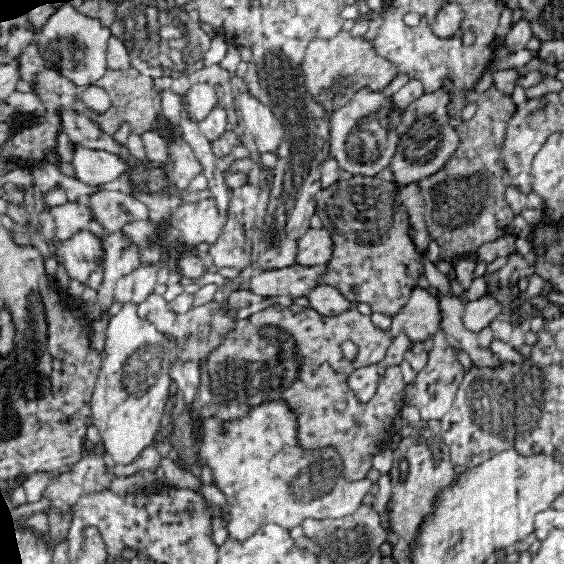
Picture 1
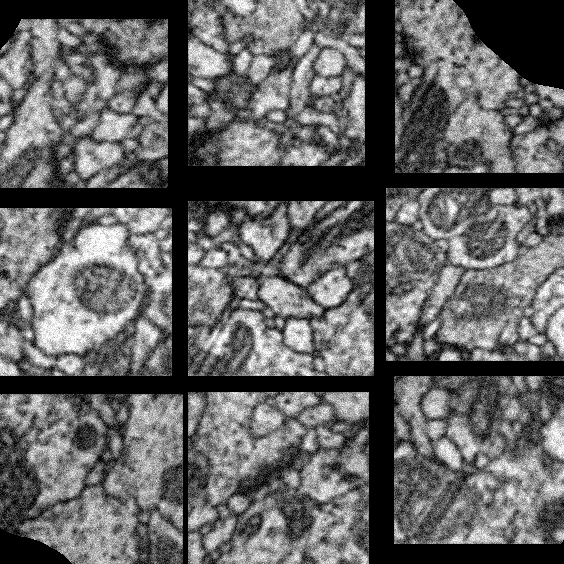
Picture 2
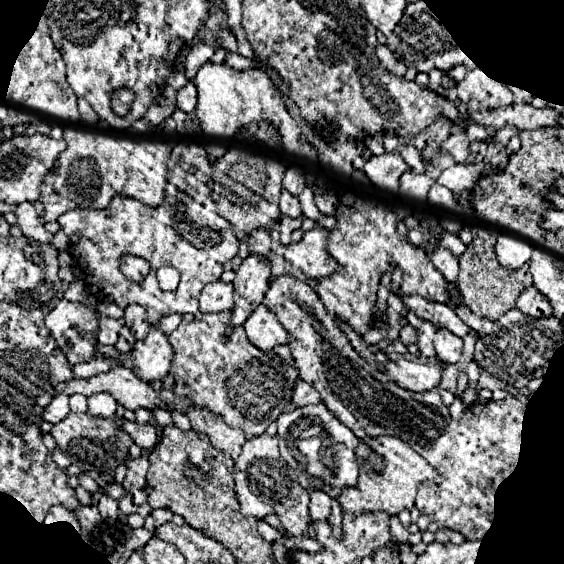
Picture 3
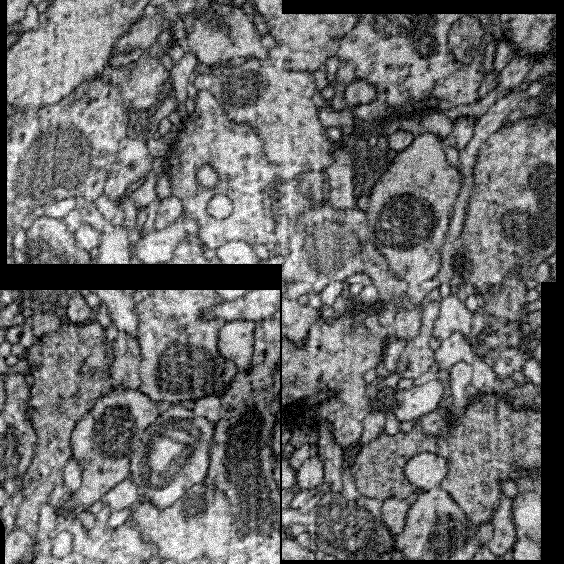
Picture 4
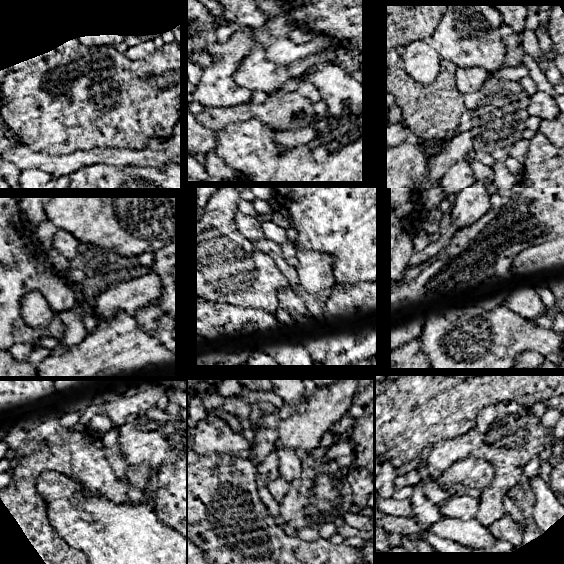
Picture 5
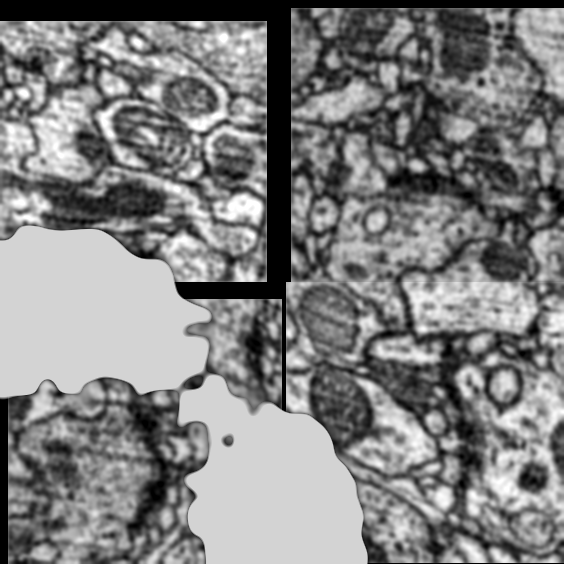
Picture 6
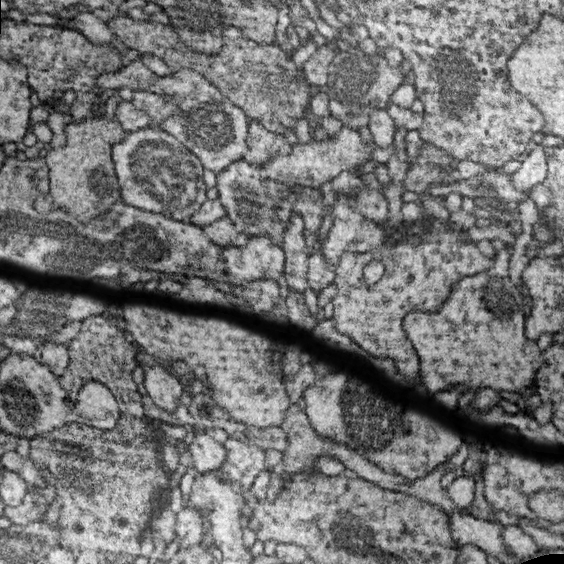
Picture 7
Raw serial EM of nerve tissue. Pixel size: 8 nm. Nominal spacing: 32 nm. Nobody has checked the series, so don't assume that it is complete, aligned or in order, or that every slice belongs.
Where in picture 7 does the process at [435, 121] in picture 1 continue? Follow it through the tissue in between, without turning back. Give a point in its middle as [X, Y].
[204, 120]

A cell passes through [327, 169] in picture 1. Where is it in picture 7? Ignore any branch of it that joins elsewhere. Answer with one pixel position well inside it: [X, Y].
[212, 211]

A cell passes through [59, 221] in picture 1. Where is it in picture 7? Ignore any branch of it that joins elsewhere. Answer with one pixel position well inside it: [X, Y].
[208, 456]

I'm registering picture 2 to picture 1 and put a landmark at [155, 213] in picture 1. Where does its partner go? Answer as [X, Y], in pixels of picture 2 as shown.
[214, 121]

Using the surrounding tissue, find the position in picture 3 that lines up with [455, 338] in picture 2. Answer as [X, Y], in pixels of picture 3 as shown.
[165, 443]

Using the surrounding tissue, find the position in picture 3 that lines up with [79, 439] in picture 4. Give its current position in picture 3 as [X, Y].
[250, 509]

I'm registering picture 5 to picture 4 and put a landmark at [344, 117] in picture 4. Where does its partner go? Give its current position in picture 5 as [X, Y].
[67, 316]

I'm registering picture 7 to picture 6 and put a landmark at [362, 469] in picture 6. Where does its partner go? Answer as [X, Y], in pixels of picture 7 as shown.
[388, 476]

